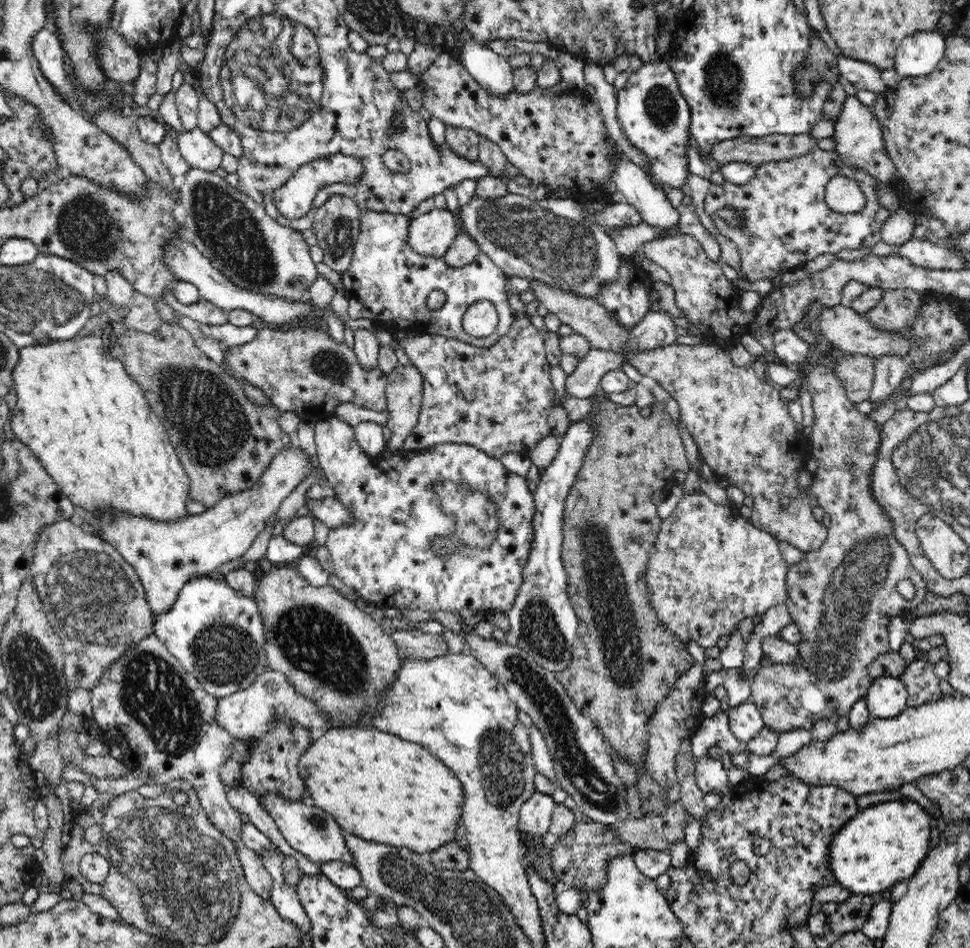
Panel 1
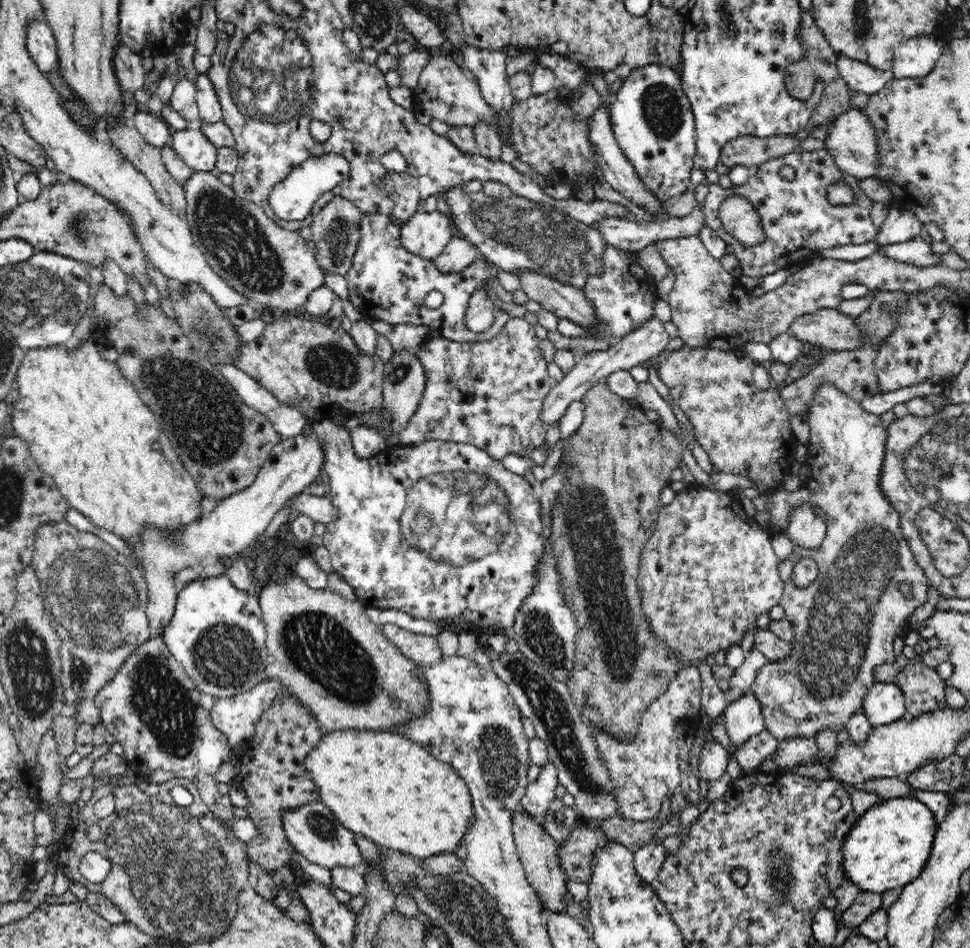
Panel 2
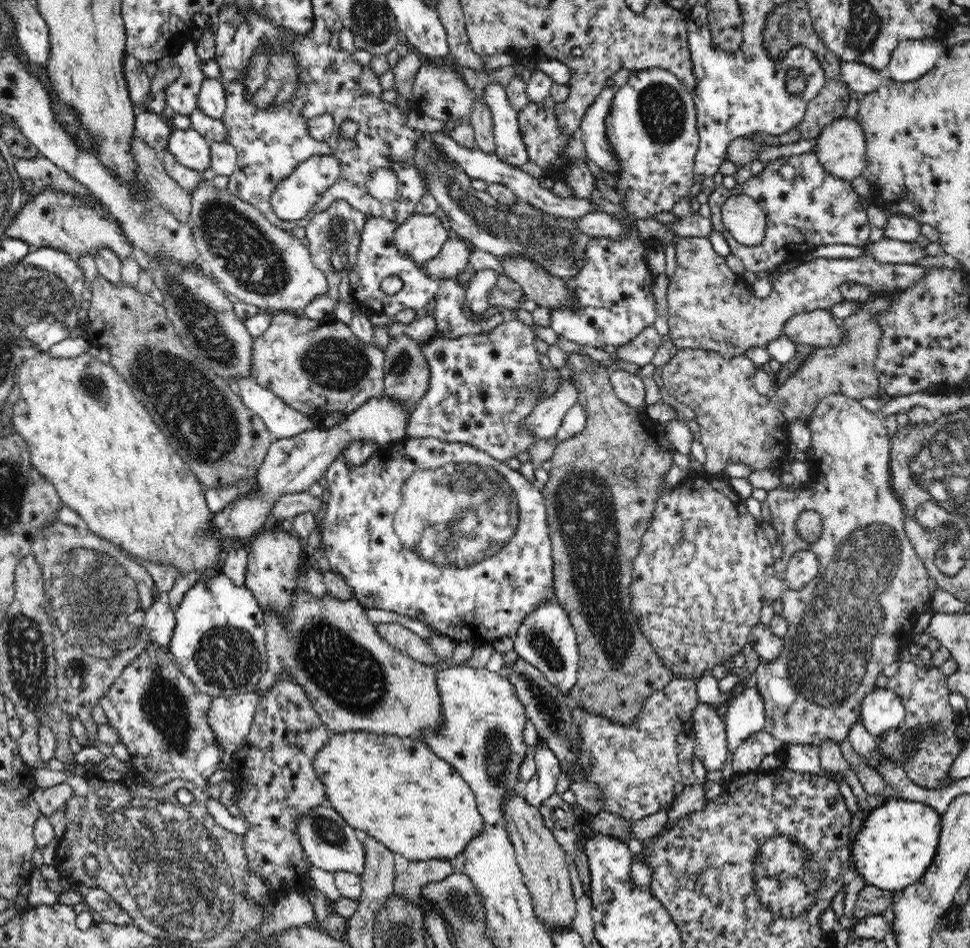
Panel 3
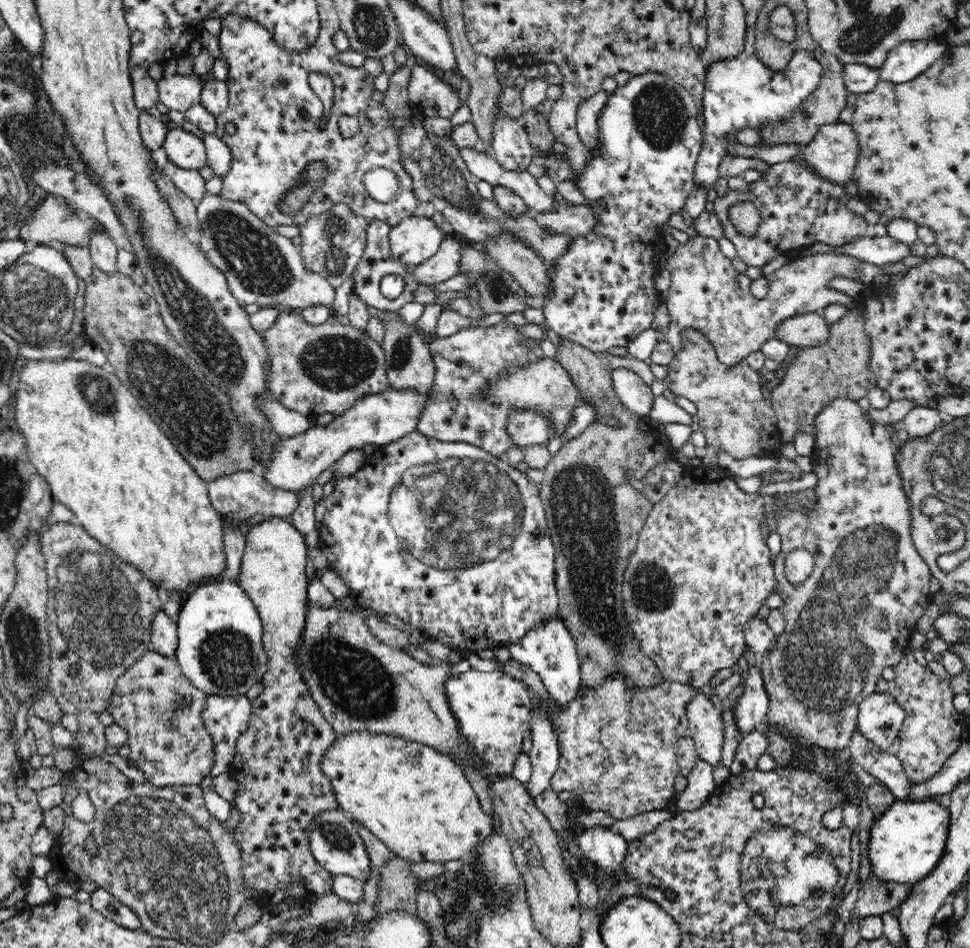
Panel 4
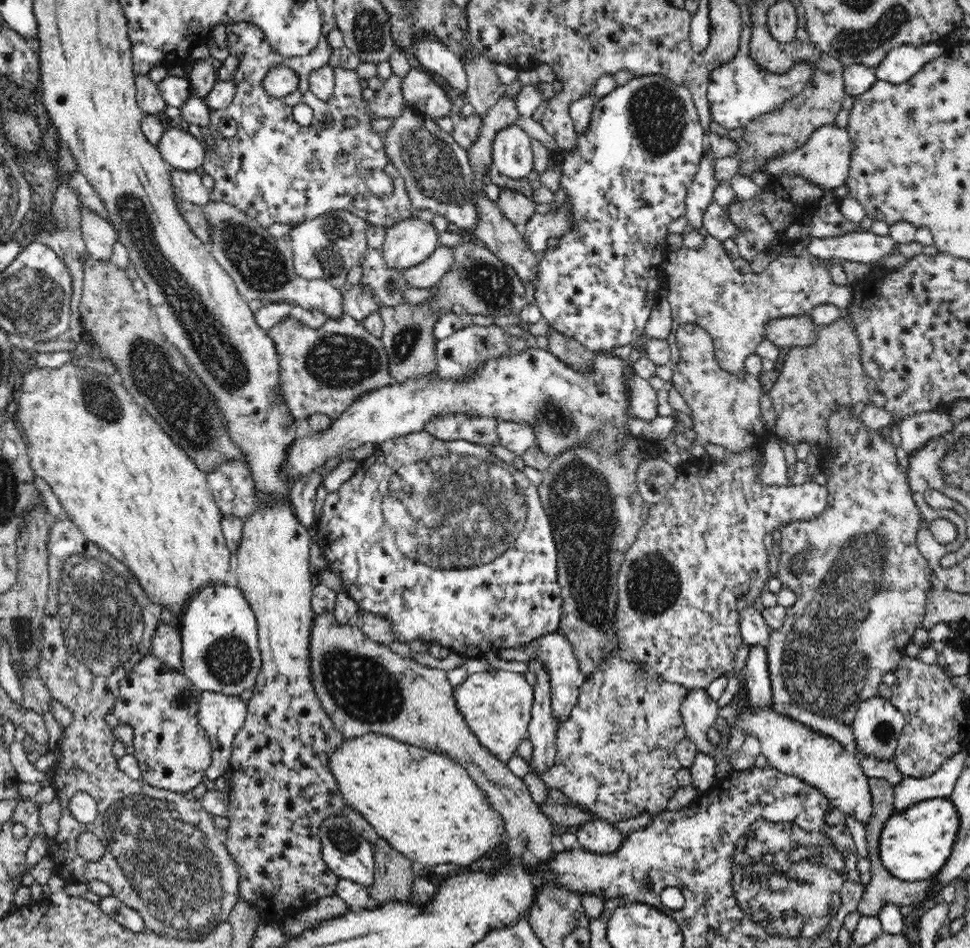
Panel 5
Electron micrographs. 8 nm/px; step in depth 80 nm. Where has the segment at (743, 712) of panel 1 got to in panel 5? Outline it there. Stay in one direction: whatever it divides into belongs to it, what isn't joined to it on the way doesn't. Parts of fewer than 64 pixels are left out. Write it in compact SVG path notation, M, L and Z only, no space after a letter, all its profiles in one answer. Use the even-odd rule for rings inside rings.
M762 646L750 647L750 654L745 665L747 692L749 696L749 706L764 708L771 704L773 692L768 670L768 654L766 648Z

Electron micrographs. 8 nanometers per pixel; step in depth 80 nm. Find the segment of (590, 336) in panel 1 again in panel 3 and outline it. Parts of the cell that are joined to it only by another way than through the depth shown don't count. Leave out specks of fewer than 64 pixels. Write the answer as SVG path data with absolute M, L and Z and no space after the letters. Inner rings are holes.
M506 256L498 258L498 261L506 276L514 279L525 296L537 302L538 307L554 310L574 304L574 293L568 289L564 280L552 276L530 258Z

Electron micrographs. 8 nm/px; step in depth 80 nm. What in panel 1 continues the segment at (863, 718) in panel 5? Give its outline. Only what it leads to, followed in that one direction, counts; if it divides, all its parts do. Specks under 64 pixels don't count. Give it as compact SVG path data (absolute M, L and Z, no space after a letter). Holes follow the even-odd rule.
M883 676L873 679L866 704L874 720L888 720L900 716L907 708L908 693L900 677Z

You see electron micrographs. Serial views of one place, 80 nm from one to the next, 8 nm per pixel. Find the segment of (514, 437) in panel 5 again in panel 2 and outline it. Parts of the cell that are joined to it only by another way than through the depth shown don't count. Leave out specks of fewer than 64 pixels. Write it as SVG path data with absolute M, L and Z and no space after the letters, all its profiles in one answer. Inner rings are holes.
M652 315L644 324L623 336L620 340L611 344L604 350L589 351L586 355L577 358L575 365L565 372L564 378L554 384L549 390L548 396L544 398L542 410L540 410L540 419L542 426L548 428L560 420L571 402L581 401L588 388L592 388L598 382L602 382L618 370L629 370L633 366L640 366L646 361L654 358L659 352L662 352L668 346L668 342L673 335L670 326L662 323L655 315Z

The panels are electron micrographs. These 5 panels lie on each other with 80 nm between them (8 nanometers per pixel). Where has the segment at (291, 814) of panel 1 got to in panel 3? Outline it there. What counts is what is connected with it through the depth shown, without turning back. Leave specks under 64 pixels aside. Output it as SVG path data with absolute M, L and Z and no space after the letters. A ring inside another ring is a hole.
M328 799L304 813L295 823L295 833L312 865L329 873L344 870L361 876L366 863L363 844L356 837L356 829L331 807Z

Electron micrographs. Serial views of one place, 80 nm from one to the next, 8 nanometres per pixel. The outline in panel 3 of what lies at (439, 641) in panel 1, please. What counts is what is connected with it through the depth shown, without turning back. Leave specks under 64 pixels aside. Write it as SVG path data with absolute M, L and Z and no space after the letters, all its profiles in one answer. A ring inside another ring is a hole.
M374 624L378 634L393 648L409 658L428 665L437 665L442 660L431 650L428 639L421 638L398 624Z

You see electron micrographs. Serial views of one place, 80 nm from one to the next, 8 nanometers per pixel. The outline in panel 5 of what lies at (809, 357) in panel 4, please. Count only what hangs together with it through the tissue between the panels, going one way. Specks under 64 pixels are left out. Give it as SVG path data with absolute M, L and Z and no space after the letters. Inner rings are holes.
M840 317L836 322L820 327L816 332L814 344L790 347L786 354L777 382L768 391L776 412L774 434L788 444L795 446L801 441L808 441L811 446L825 447L829 441L827 418L838 409L852 408L858 402L869 403L870 395L877 390L875 381L870 379L862 366L860 339L848 317Z

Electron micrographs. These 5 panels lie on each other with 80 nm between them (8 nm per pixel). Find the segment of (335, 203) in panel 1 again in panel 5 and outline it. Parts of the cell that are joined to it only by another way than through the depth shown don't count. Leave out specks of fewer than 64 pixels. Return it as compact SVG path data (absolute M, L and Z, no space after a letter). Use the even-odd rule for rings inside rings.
M333 210L312 220L305 220L292 227L290 246L296 275L306 279L324 279L334 288L341 289L350 268L359 264L367 252L367 228L364 219L348 211Z

